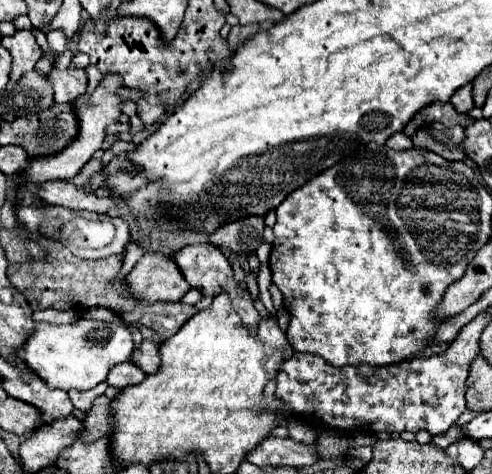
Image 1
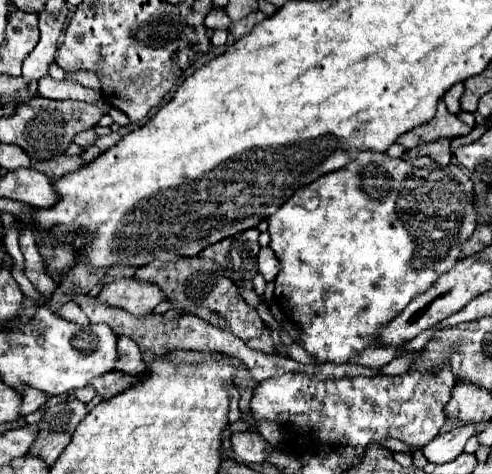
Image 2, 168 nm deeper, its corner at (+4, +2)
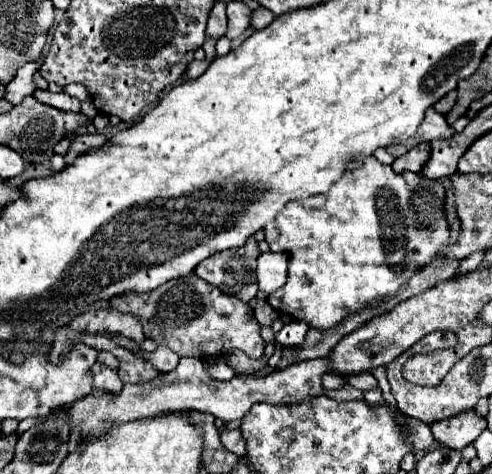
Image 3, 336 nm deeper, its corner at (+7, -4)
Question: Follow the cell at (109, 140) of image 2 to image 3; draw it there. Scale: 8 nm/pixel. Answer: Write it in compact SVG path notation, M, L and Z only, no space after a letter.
M75 134L71 136L71 146L65 154L65 162L71 164L79 154L91 150L91 148L99 148L105 144L105 136L103 134Z

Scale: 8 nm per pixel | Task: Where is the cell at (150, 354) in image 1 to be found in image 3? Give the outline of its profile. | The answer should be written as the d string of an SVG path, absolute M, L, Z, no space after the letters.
M103 364L93 366L93 390L101 392L121 392L123 382L117 376L117 370L111 370Z

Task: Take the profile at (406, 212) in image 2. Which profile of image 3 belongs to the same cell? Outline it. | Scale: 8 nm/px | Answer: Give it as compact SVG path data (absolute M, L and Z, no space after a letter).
M361 156L359 162L361 166L345 172L329 192L285 204L275 220L263 228L269 248L287 254L289 260L285 286L269 294L267 302L293 320L305 320L311 328L333 328L375 298L395 294L415 272L427 266L449 240L449 226L443 214L445 188L439 180L427 180L415 172L395 174L391 166L381 164L373 156Z

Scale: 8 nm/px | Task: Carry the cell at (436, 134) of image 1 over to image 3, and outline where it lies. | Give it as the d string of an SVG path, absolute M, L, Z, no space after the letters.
M421 142L421 146L415 146L413 150L409 150L407 154L403 154L401 158L395 158L395 162L391 164L393 172L405 172L405 170L411 170L411 172L417 172L423 168L423 164L427 162L429 158L429 144L427 142Z

